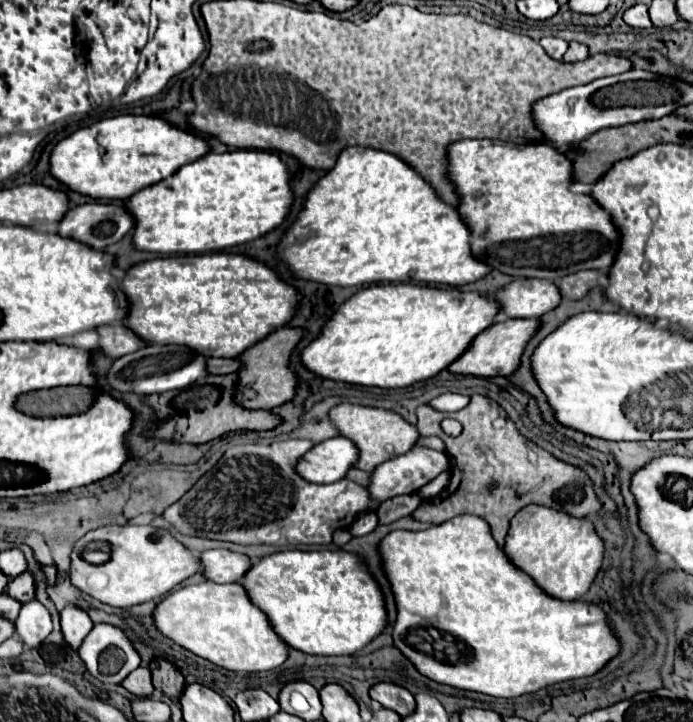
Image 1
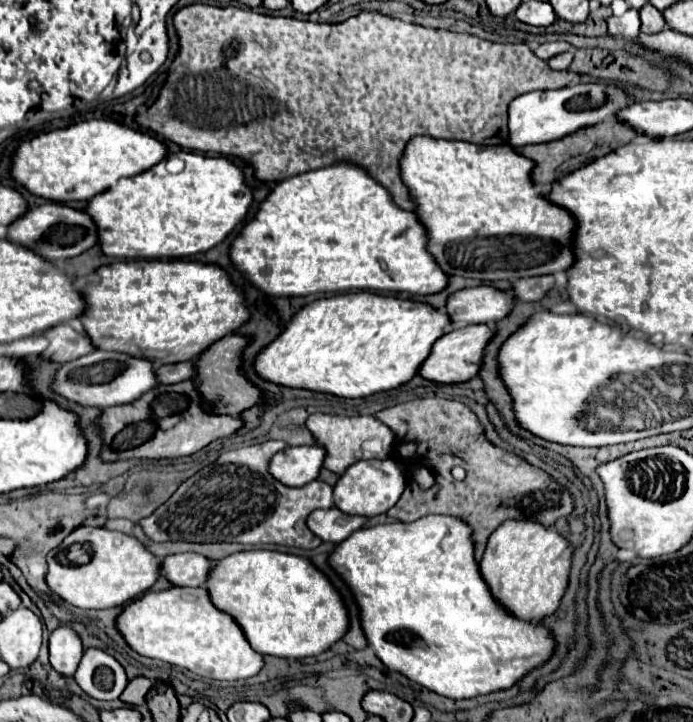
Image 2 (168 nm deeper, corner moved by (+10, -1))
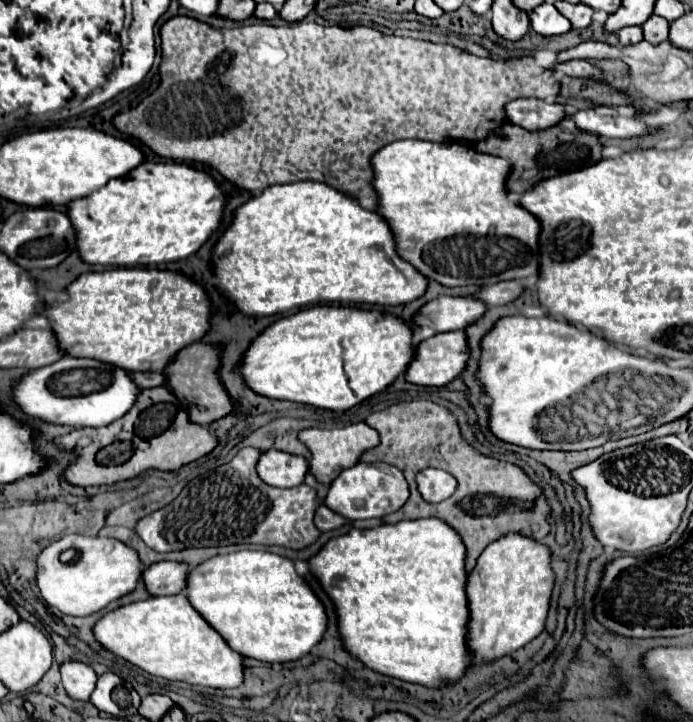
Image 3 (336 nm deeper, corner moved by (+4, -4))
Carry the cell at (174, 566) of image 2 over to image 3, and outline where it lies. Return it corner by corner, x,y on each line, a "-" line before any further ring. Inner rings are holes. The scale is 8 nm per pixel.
156,562
142,570
142,584
152,596
172,596
186,588
188,564
182,562

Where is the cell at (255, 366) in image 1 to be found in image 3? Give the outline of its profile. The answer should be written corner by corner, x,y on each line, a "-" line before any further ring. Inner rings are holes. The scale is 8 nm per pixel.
194,342
186,348
182,348
182,352
178,352
178,356
174,356
174,360
170,360
170,364
164,368
164,376
166,376
166,388
170,388
170,392
174,392
174,396
178,396
180,404
186,408
190,422
200,424
200,426
208,426
210,422
226,416
232,412
234,408
234,400
228,396
228,392
224,390
216,370
220,366
220,358
218,358
220,348
214,344
206,344
206,342

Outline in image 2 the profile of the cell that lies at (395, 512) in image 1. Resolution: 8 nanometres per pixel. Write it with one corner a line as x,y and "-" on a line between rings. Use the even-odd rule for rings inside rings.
332,507
326,511
316,511
308,517
308,527
312,533
316,533
322,541
330,541
334,545
342,543
352,531
364,527
368,517
360,515
346,515
340,509

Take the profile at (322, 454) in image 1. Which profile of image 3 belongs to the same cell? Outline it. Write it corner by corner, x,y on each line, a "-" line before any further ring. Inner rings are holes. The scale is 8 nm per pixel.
266,450
258,458
256,472
262,482
276,488
294,488
304,482
308,462
302,456
290,456
280,450

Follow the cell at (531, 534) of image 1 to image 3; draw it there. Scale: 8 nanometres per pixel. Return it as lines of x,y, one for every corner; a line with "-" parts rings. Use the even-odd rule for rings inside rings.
508,534
488,544
466,580
470,608
466,638
472,662
494,662
534,640
546,622
552,584
550,550
544,544
520,534

